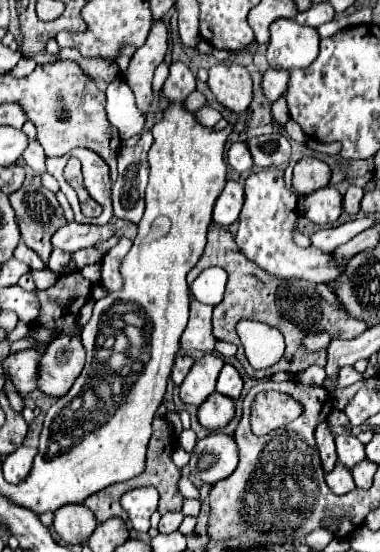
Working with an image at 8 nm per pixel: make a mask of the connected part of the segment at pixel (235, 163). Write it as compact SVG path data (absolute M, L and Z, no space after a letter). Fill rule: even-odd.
M240 141L228 149L226 157L228 157L228 165L238 173L252 169L252 155L248 155L248 147L244 147L244 143Z

